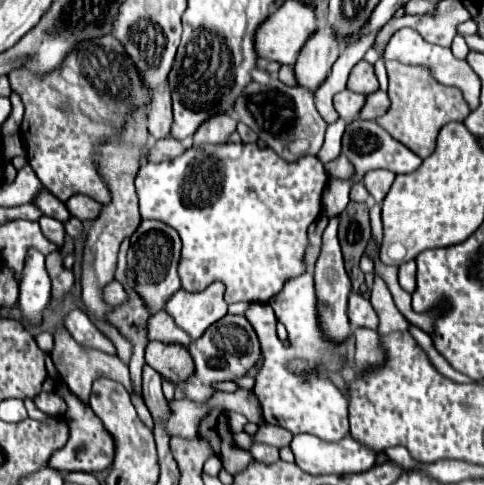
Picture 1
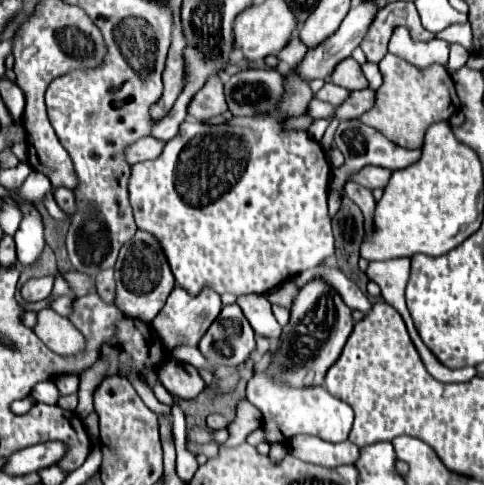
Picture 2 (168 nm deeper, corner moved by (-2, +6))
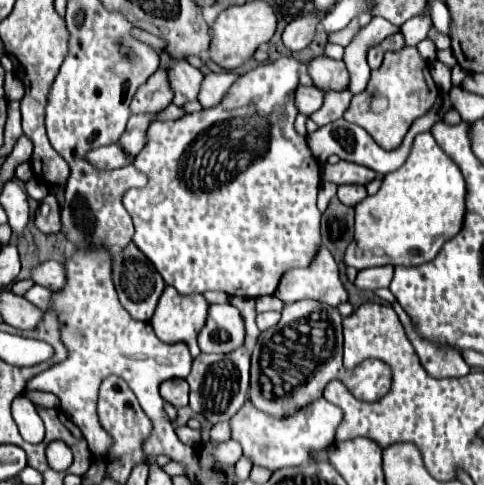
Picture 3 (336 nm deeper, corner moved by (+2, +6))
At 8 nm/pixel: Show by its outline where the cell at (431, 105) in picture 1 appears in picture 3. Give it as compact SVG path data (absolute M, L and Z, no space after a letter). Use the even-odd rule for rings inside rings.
M406 46L402 50L384 54L382 66L372 70L368 86L352 98L348 110L344 112L344 118L352 124L362 126L384 150L394 150L396 146L400 146L400 140L408 132L410 124L432 108L438 94L440 90L430 76L428 64L420 58L416 48Z

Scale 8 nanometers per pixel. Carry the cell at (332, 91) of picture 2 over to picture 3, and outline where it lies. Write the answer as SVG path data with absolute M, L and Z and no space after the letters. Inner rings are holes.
M300 84L296 88L296 108L298 108L298 112L304 114L304 116L310 116L312 112L316 112L320 108L322 96L324 96L322 90L316 90L314 86L302 86Z

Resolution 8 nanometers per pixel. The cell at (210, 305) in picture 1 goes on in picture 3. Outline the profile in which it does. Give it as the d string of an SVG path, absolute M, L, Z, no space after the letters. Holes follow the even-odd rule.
M166 286L156 312L150 320L154 334L164 344L184 342L190 348L192 358L200 354L196 336L202 330L208 314L208 302L202 294L178 294L172 286Z

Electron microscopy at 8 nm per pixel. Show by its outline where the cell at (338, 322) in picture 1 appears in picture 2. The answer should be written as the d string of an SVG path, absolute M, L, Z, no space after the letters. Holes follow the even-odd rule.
M312 278L300 288L296 302L292 306L290 322L282 330L280 342L276 344L272 374L284 378L290 386L318 386L324 384L324 374L328 366L340 356L350 332L354 328L352 310L346 306L342 296L322 278Z

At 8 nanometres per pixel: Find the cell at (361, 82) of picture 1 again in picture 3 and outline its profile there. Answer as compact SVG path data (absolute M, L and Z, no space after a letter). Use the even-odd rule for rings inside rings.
M318 56L308 62L308 74L318 90L346 90L348 70L342 60L332 60L328 56Z

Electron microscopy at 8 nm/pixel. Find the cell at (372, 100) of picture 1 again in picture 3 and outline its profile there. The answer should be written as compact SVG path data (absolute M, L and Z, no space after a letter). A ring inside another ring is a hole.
M344 90L344 92L326 92L322 108L316 110L314 114L310 114L310 118L318 126L324 126L324 124L328 124L332 120L338 120L344 114L344 110L348 108L350 100L352 100L352 94L348 90Z

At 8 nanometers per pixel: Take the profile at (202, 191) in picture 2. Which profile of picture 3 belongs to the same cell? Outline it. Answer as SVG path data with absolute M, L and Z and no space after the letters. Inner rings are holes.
M278 58L268 64L260 64L258 68L242 74L220 104L212 108L204 108L200 112L184 114L178 120L168 122L152 122L146 134L146 144L142 152L136 156L134 166L148 176L148 184L144 188L128 190L124 196L124 206L130 212L136 234L132 242L144 252L144 256L154 264L158 274L166 284L174 286L180 294L194 294L206 290L220 290L228 296L244 296L244 298L260 298L266 294L274 294L282 274L290 268L302 268L312 262L316 256L316 246L320 246L320 210L316 208L316 194L320 186L320 164L308 150L306 138L294 130L294 118L298 114L294 106L294 90L298 86L298 68L300 62L294 58Z

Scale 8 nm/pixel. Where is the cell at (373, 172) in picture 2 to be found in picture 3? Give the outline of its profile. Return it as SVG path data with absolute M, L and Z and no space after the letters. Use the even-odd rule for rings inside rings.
M340 160L338 164L322 164L322 180L334 182L334 184L368 184L374 180L376 174L368 170L366 166L352 164L346 160Z

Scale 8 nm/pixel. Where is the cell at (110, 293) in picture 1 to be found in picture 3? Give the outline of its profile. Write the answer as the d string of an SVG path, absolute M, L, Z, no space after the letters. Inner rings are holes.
M48 260L32 268L32 280L38 286L44 286L48 290L60 290L64 286L64 268L56 260Z

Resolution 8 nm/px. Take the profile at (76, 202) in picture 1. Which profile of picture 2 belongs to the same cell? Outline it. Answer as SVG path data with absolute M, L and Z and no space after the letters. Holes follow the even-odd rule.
M56 188L56 190L54 190L54 200L58 202L58 206L60 206L64 212L74 214L74 210L76 210L74 190L70 190L70 188Z

